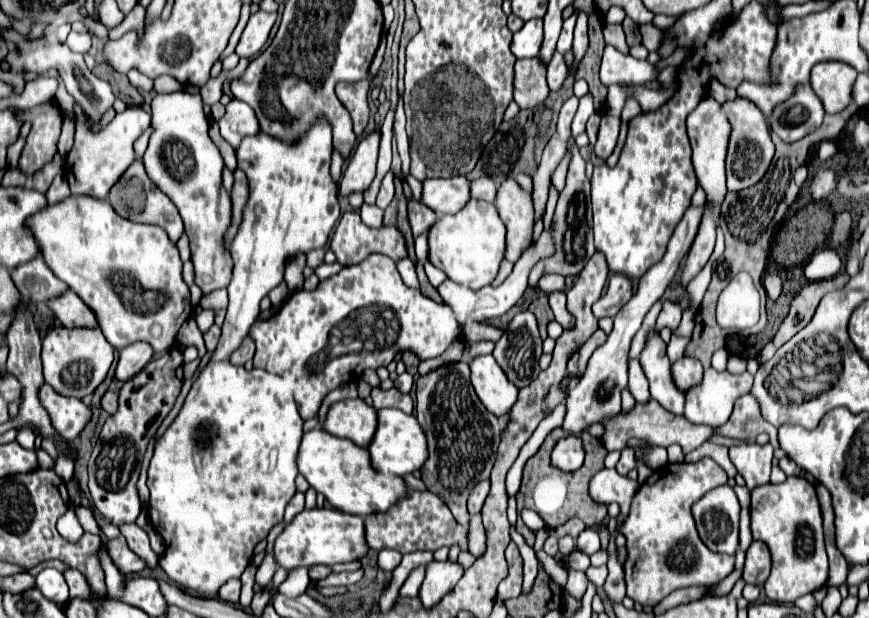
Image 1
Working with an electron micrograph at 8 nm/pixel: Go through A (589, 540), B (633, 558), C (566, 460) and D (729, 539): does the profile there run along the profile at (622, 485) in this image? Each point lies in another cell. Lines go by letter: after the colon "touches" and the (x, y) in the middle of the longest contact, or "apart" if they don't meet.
A: apart
B: touches (630, 504)
C: apart
D: apart

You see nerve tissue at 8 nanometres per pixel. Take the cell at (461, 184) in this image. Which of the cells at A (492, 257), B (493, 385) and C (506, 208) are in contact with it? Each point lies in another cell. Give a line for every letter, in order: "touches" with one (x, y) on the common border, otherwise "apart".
A: touches (457, 212)
B: apart
C: apart

